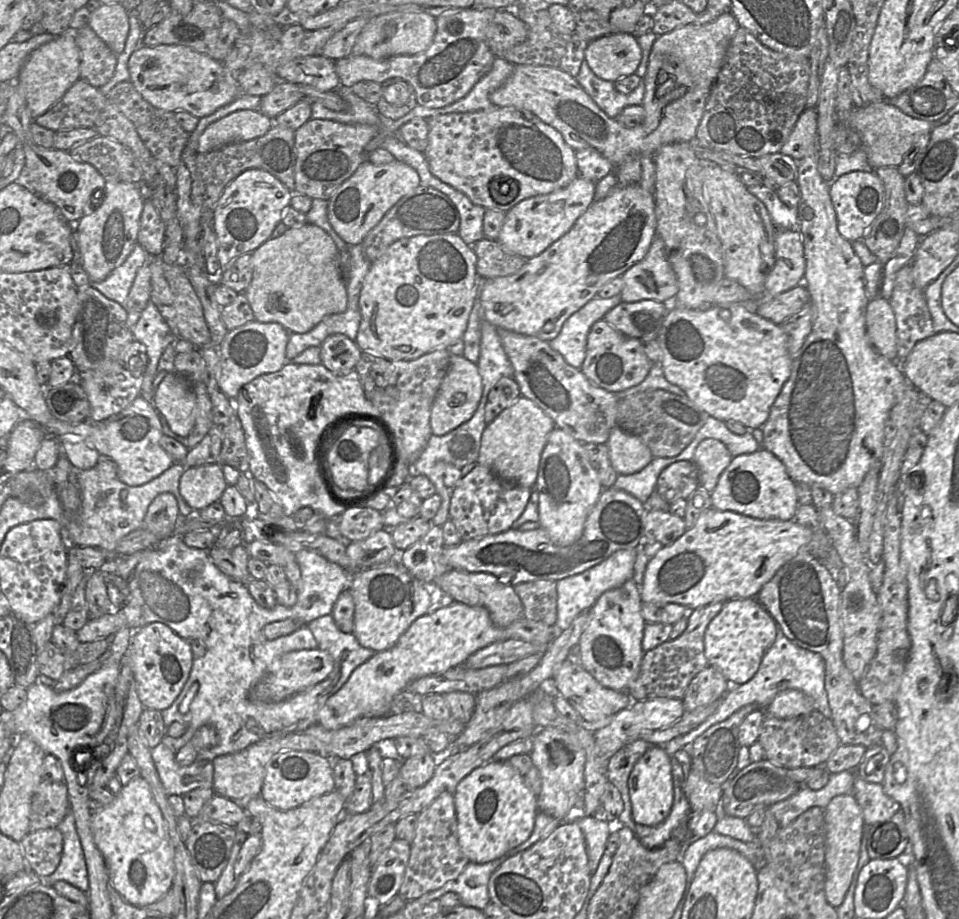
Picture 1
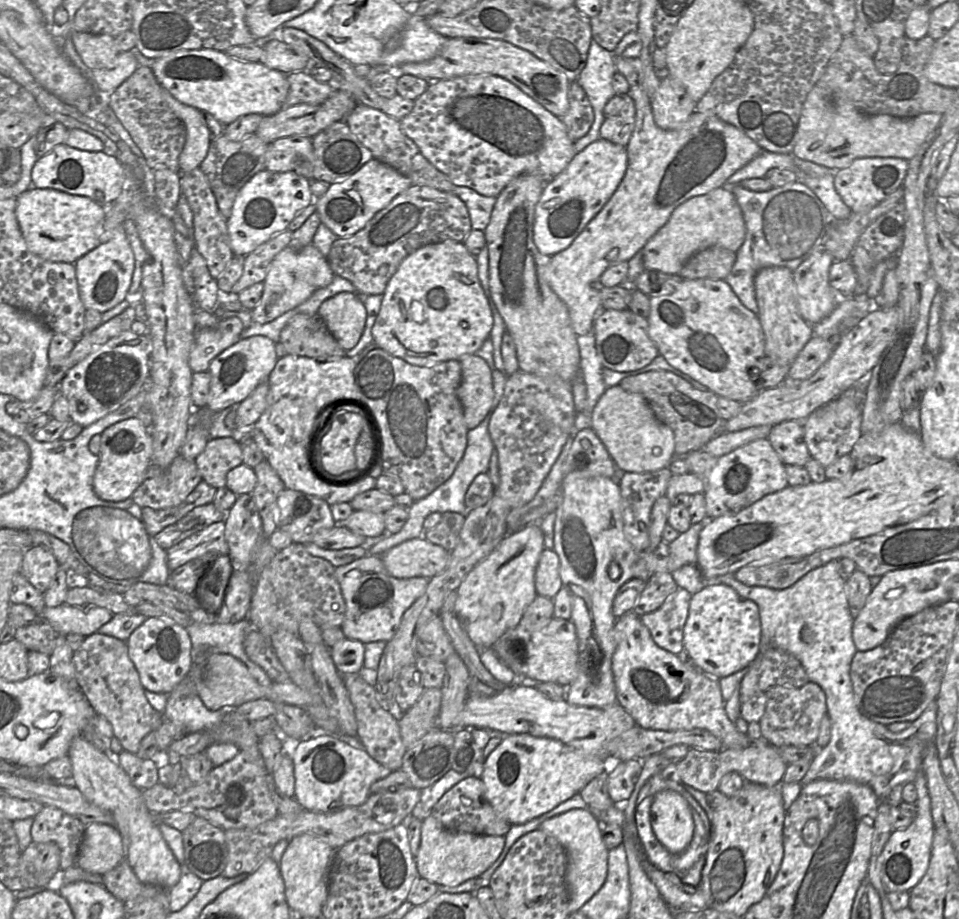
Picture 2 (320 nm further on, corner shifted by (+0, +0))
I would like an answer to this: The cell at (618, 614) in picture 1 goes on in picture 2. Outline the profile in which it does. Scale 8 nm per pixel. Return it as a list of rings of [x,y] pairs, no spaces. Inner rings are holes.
[[[632,610],[618,617],[615,623],[616,649],[612,672],[617,701],[644,729],[677,731],[705,729],[718,737],[724,749],[745,749],[751,744],[725,711],[719,679],[698,670],[683,656],[659,647],[649,629]]]

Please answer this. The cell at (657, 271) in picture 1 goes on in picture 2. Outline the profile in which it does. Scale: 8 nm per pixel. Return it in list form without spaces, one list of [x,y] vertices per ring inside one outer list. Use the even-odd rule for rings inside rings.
[[[728,186],[692,197],[671,213],[668,221],[641,249],[646,270],[678,274],[685,262],[696,252],[711,246],[720,246],[736,252],[743,244],[746,226],[742,210]]]

